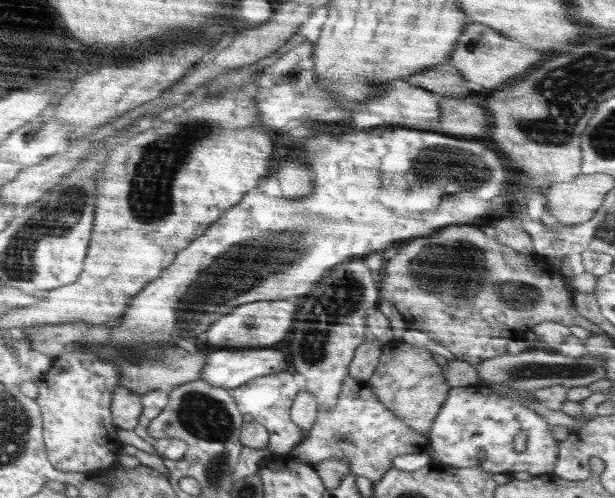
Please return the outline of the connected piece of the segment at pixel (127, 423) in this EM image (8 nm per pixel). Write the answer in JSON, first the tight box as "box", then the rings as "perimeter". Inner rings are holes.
{"box":[112,386,142,430],"perimeter":[[[117,386],[113,392],[112,417],[113,424],[122,430],[133,430],[142,414],[141,397],[130,389]]]}

